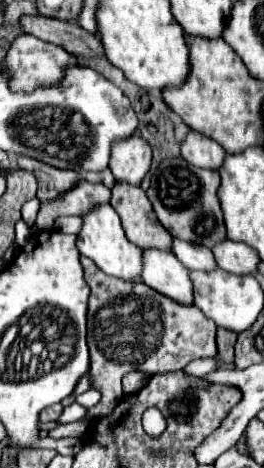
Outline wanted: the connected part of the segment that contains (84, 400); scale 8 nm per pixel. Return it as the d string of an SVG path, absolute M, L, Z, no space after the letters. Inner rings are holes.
M89 389L89 391L81 393L81 395L77 395L75 401L79 401L83 407L93 407L99 399L101 399L101 393L97 389Z

